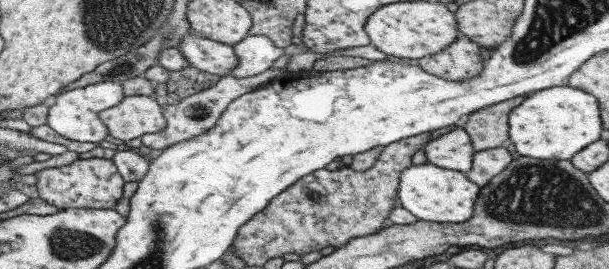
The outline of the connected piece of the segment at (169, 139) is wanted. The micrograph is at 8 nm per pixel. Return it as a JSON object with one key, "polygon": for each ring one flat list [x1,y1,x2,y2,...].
{"polygon":[[286,66,280,69,267,69,255,76,247,76,247,78,233,78,233,76,220,77,218,81,209,86,209,88,199,91,195,94,185,96,176,103,167,104,162,107,162,116,165,122,163,131,141,135,141,143,143,146,153,150,163,150,178,144,183,140,190,140,192,136,206,132,218,120,221,112,235,98,245,94,251,89,256,89,271,81,273,77,279,77,281,74,288,72]]}

